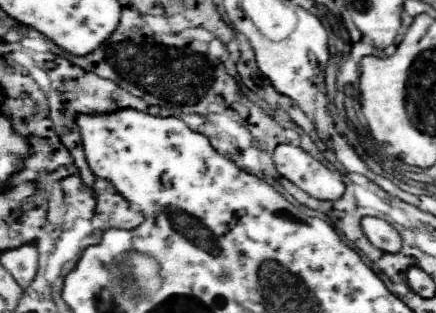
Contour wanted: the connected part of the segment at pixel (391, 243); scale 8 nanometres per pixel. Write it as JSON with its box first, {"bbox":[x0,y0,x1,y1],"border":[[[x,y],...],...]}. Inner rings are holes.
{"bbox":[362,217,402,253],"border":[[[364,217],[362,231],[370,239],[370,243],[386,253],[398,253],[402,249],[400,233],[384,219],[378,217]]]}

